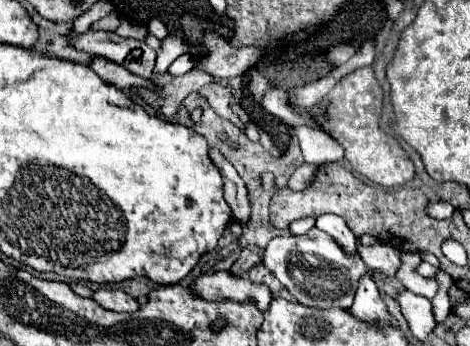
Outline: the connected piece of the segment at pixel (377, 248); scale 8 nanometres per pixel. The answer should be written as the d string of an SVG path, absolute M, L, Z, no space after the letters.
M375 243L371 247L359 245L359 255L369 269L375 269L385 277L395 277L401 267L401 251L385 243Z

